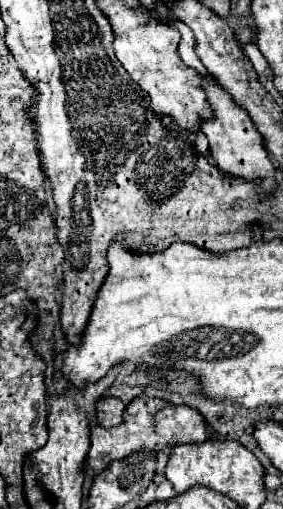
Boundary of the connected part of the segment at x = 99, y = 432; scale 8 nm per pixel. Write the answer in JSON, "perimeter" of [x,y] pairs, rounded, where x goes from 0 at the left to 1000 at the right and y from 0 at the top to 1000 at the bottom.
{"perimeter":[[[491,776],[449,796],[428,835],[392,843],[364,843],[364,839],[322,843],[322,886],[307,894],[300,917],[322,917],[329,929],[357,929],[392,906],[435,902],[477,886],[555,890],[625,870],[710,870],[724,862],[739,862],[739,855],[724,847],[724,831],[703,807],[661,796],[604,796],[562,780]]]}

